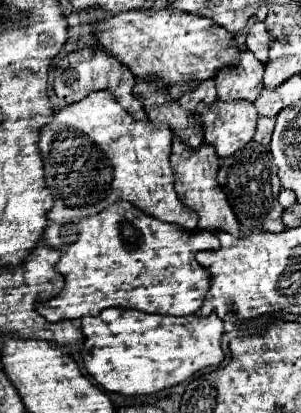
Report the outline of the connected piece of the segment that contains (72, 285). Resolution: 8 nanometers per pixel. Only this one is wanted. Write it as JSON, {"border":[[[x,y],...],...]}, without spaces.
{"border":[[[124,201],[76,225],[50,223],[44,241],[62,253],[54,269],[64,277],[64,287],[52,299],[38,301],[36,307],[52,323],[98,315],[106,307],[140,309],[160,315],[194,315],[202,307],[210,285],[210,275],[198,265],[196,253],[220,249],[216,235],[206,231],[178,233],[174,225],[154,221]]]}

